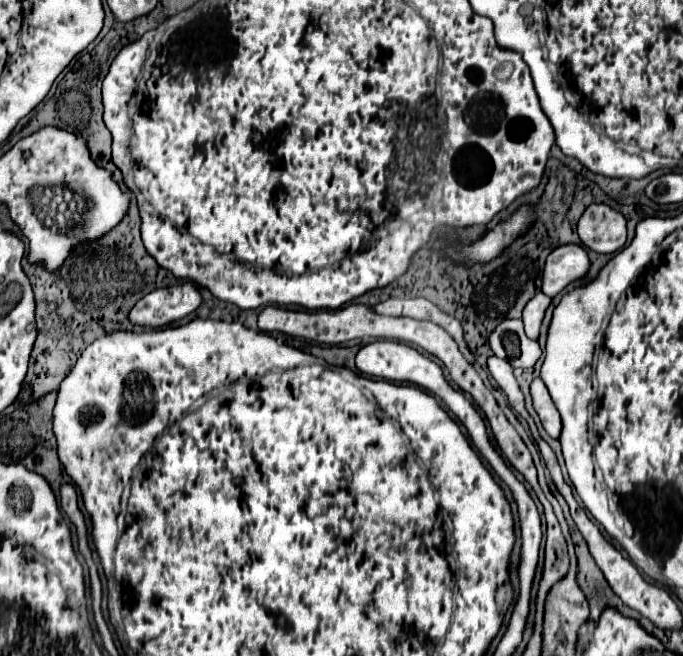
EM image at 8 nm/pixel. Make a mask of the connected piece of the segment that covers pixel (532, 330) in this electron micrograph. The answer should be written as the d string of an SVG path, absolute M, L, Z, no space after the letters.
M538 292L524 308L524 328L526 328L526 336L538 340L540 336L540 326L544 320L544 312L550 306L552 298L546 296L544 292Z

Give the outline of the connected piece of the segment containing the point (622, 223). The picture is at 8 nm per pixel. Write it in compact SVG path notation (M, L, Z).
M592 204L578 222L578 236L586 248L614 254L626 244L626 218L606 204Z

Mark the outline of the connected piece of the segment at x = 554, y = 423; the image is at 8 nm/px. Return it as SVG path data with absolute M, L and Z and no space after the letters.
M536 378L530 386L532 390L532 400L534 400L534 408L540 416L540 422L544 426L544 430L548 432L548 436L552 438L560 438L560 432L562 432L562 418L560 418L560 412L558 408L554 406L550 394L548 394L548 388L544 386L544 382L540 378Z

